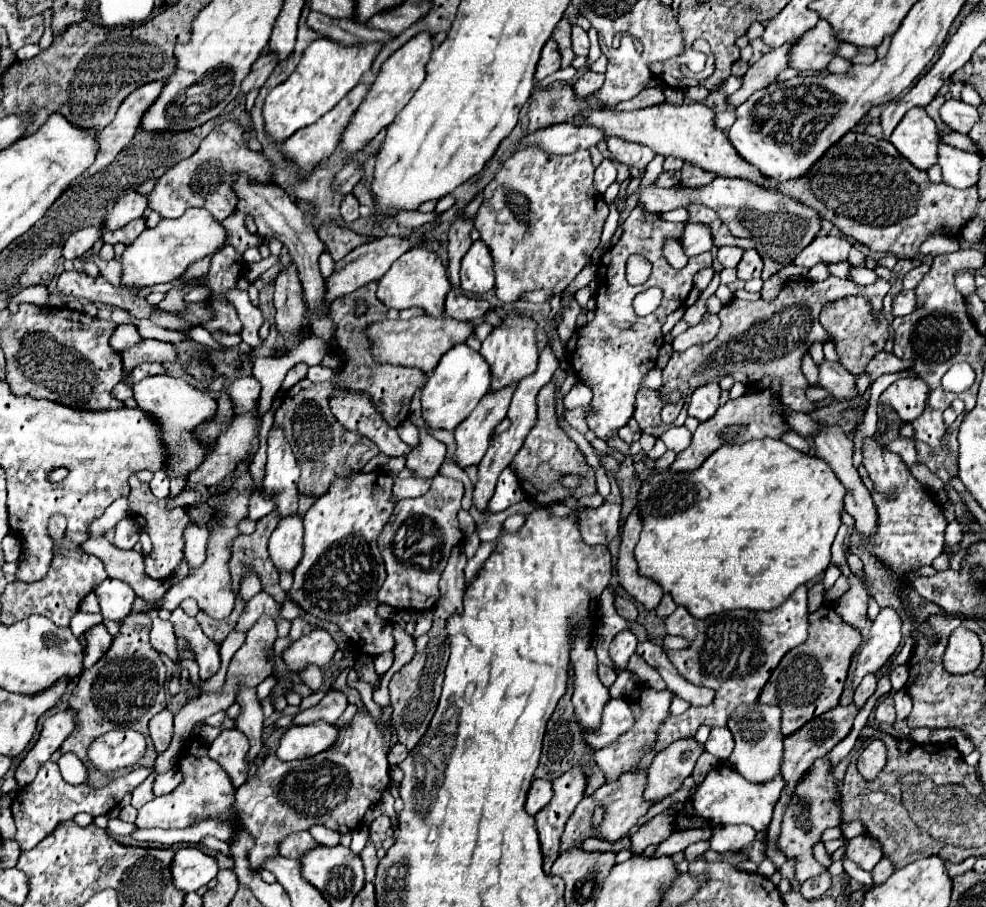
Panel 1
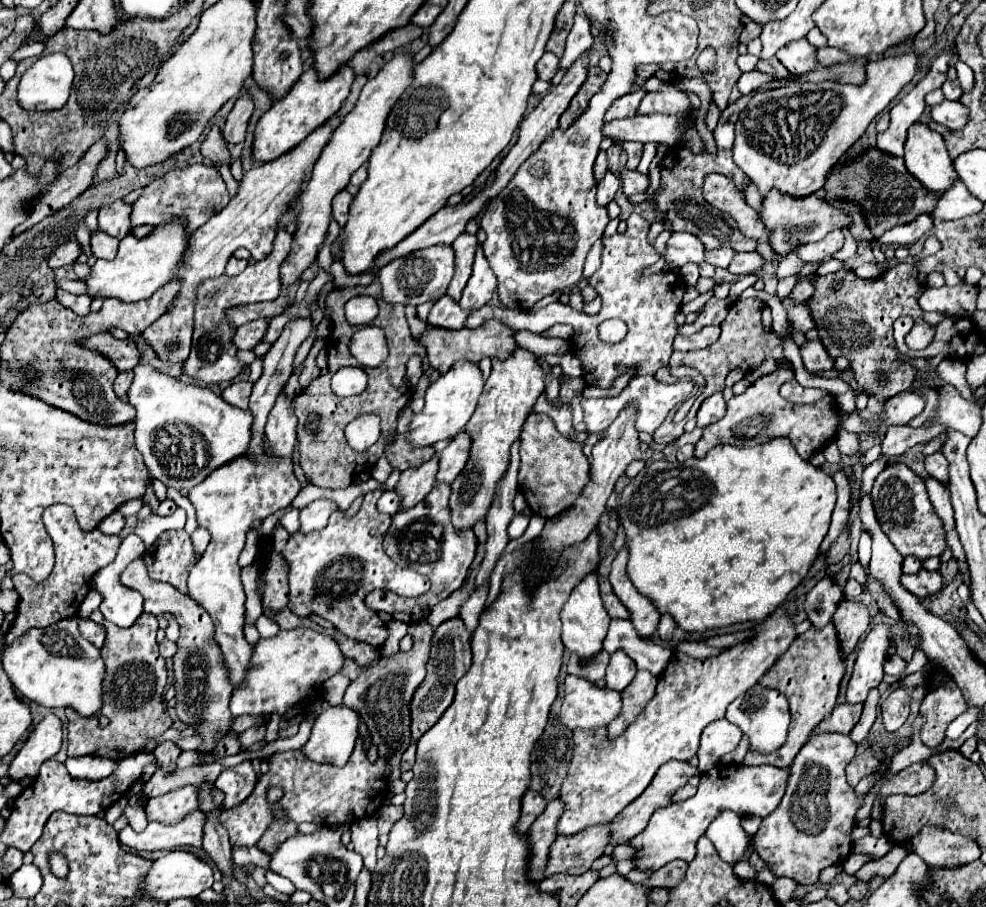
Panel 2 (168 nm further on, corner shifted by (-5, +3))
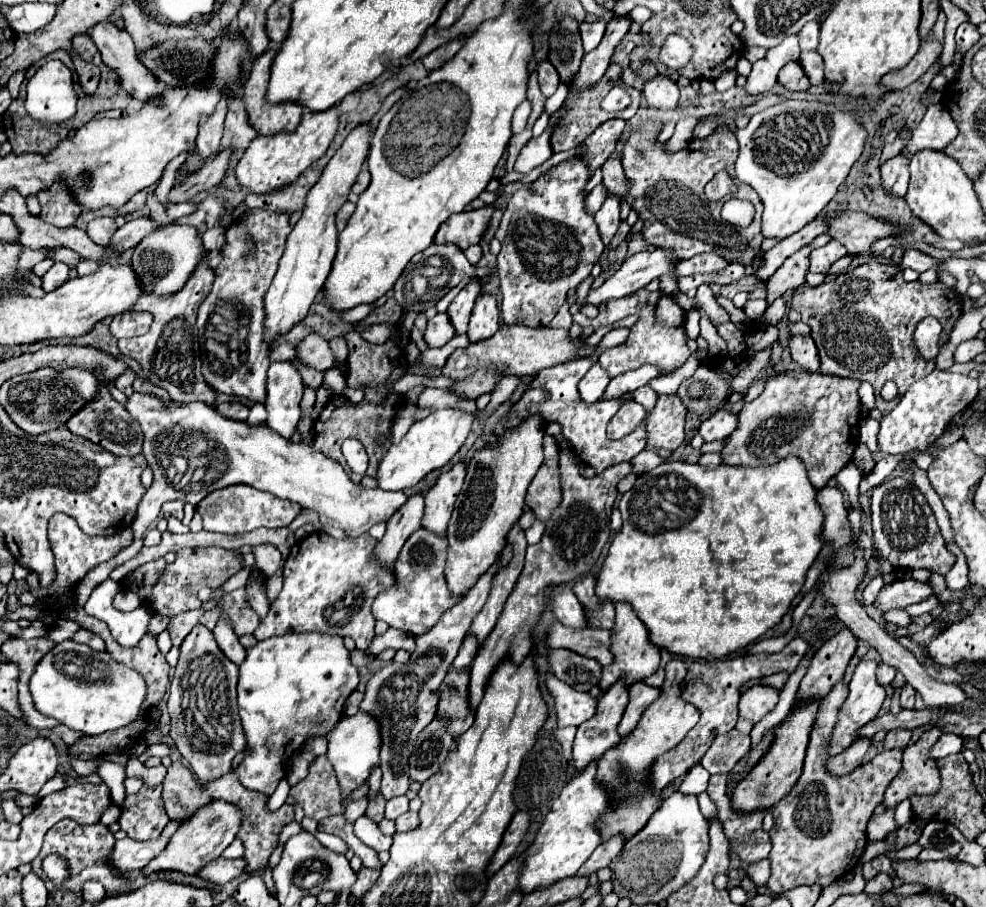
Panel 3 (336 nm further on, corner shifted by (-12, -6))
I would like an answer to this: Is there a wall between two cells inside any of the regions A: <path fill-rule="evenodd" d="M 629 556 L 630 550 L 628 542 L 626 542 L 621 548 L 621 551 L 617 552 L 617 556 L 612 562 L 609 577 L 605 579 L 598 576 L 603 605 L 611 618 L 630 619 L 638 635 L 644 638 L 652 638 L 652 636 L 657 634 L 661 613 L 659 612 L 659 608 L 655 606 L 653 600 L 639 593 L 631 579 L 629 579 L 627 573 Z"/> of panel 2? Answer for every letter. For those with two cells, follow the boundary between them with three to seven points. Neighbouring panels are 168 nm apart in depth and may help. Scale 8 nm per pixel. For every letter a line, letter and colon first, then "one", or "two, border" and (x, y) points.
A: two, border (608, 578), (615, 596), (630, 612), (630, 618)

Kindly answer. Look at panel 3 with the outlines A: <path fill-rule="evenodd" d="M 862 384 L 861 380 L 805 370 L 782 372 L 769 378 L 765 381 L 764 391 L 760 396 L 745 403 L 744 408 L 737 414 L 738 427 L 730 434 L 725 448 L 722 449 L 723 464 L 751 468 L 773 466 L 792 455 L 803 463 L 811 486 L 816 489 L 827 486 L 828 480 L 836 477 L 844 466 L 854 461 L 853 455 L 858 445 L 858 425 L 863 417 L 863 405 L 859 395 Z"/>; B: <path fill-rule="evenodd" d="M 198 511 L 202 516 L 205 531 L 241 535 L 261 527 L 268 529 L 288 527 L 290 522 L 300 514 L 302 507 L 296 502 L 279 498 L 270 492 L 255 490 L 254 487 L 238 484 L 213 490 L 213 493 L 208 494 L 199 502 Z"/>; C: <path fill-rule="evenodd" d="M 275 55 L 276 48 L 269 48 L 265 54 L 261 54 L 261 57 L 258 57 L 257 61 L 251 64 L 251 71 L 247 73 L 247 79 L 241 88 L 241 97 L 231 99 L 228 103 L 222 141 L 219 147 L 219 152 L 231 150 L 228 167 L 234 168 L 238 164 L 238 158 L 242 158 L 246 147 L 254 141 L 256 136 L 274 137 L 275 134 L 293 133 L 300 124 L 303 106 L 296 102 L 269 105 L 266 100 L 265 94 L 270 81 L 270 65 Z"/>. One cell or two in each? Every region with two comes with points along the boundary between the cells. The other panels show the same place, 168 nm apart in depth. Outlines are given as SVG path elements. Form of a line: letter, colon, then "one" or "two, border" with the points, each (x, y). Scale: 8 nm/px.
A: one
B: one
C: two, border (241, 96), (242, 106), (246, 114), (246, 122), (258, 134)

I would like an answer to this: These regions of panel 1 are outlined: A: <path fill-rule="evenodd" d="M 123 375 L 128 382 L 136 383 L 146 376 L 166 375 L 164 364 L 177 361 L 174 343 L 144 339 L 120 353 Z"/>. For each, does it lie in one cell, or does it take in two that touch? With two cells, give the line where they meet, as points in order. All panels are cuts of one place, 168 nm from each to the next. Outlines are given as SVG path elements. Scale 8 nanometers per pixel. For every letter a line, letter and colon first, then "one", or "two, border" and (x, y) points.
A: two, border (163, 365), (159, 362), (142, 362), (125, 376)

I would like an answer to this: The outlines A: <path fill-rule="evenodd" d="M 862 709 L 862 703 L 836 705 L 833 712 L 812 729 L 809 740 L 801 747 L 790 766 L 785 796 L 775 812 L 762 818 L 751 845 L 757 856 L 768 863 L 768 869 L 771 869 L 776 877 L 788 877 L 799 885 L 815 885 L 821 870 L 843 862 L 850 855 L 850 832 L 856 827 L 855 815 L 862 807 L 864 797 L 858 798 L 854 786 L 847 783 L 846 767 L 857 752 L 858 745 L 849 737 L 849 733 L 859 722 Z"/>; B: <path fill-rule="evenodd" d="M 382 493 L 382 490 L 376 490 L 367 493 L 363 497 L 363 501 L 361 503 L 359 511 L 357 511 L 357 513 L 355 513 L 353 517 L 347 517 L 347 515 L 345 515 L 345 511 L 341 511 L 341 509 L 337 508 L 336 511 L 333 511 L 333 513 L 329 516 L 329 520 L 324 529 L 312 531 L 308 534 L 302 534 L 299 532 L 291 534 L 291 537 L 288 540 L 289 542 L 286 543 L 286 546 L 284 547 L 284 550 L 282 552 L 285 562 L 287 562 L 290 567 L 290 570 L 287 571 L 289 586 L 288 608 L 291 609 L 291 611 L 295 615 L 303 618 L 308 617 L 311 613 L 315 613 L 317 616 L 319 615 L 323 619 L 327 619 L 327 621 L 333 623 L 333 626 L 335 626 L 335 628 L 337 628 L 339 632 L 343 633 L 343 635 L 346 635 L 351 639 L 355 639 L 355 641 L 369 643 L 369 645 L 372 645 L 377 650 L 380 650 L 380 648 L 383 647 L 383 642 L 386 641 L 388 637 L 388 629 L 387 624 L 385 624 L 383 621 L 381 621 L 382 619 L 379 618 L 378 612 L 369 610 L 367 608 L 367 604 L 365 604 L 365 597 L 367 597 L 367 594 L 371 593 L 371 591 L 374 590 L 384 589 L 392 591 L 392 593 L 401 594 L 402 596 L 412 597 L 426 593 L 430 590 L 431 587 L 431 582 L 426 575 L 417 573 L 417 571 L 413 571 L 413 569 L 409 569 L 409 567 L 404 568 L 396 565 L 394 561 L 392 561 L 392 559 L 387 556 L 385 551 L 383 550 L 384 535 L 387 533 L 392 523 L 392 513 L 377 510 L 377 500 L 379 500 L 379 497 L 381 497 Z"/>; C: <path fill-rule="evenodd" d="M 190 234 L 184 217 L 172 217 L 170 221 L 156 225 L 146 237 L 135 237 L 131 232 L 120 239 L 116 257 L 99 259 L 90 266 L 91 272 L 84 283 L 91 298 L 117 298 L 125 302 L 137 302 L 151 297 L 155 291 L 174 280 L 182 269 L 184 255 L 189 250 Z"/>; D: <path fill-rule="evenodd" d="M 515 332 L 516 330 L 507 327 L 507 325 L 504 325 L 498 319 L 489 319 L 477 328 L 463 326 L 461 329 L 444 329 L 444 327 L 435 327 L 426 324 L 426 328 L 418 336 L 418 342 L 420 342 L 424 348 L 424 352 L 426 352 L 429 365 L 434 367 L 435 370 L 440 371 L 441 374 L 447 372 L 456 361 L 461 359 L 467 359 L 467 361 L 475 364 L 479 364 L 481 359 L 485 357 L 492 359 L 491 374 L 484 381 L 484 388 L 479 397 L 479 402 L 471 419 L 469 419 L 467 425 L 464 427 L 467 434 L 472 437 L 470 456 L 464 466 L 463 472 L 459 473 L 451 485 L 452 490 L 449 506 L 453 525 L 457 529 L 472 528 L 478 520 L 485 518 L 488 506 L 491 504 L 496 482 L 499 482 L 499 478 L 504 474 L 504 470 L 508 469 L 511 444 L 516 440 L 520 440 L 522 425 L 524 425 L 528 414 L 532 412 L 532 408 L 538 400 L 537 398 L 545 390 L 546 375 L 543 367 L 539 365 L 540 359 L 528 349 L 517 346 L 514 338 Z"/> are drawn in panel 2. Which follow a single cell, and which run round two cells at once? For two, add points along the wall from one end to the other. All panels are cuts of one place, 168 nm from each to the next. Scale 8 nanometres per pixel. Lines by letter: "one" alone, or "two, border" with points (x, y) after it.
A: two, border (848, 735), (837, 731), (817, 731), (810, 736)
B: one
C: one
D: two, border (517, 347), (505, 357), (495, 356), (491, 358)

